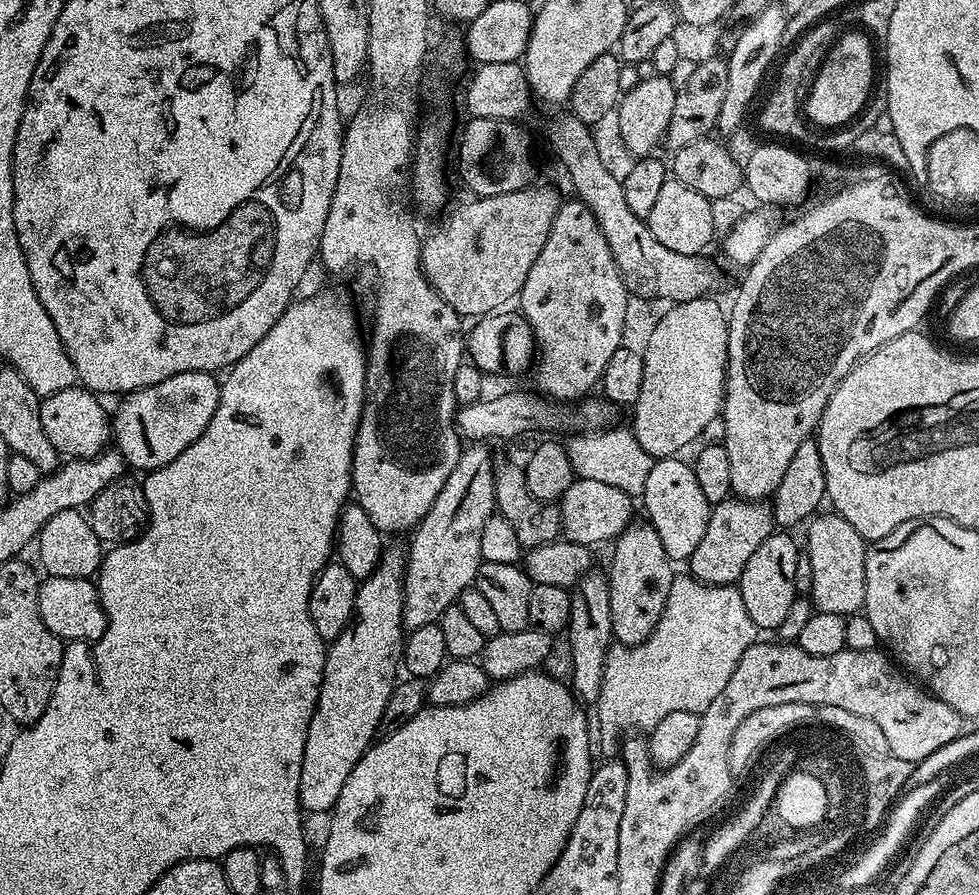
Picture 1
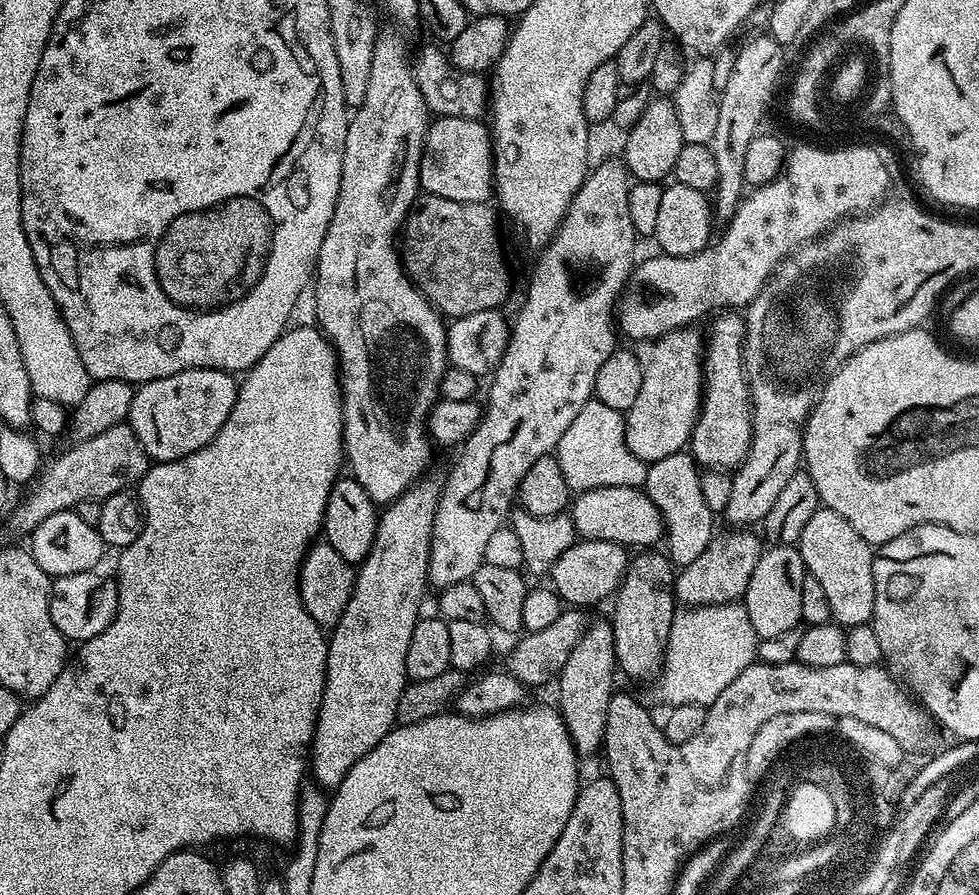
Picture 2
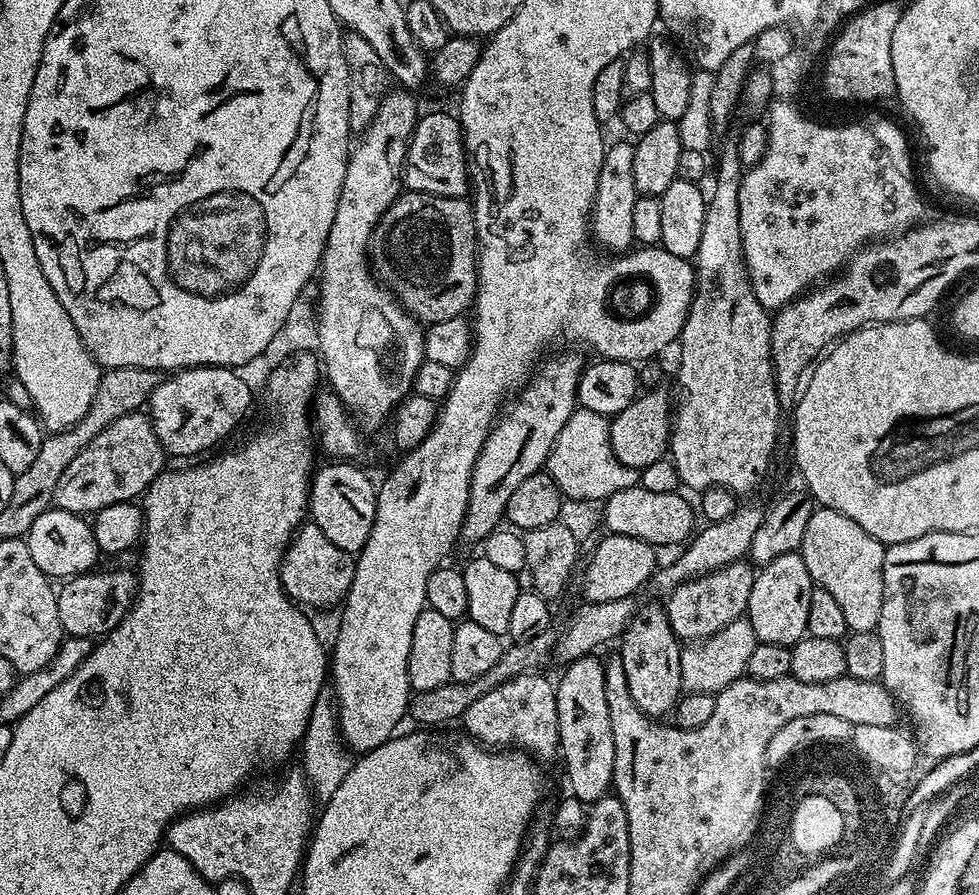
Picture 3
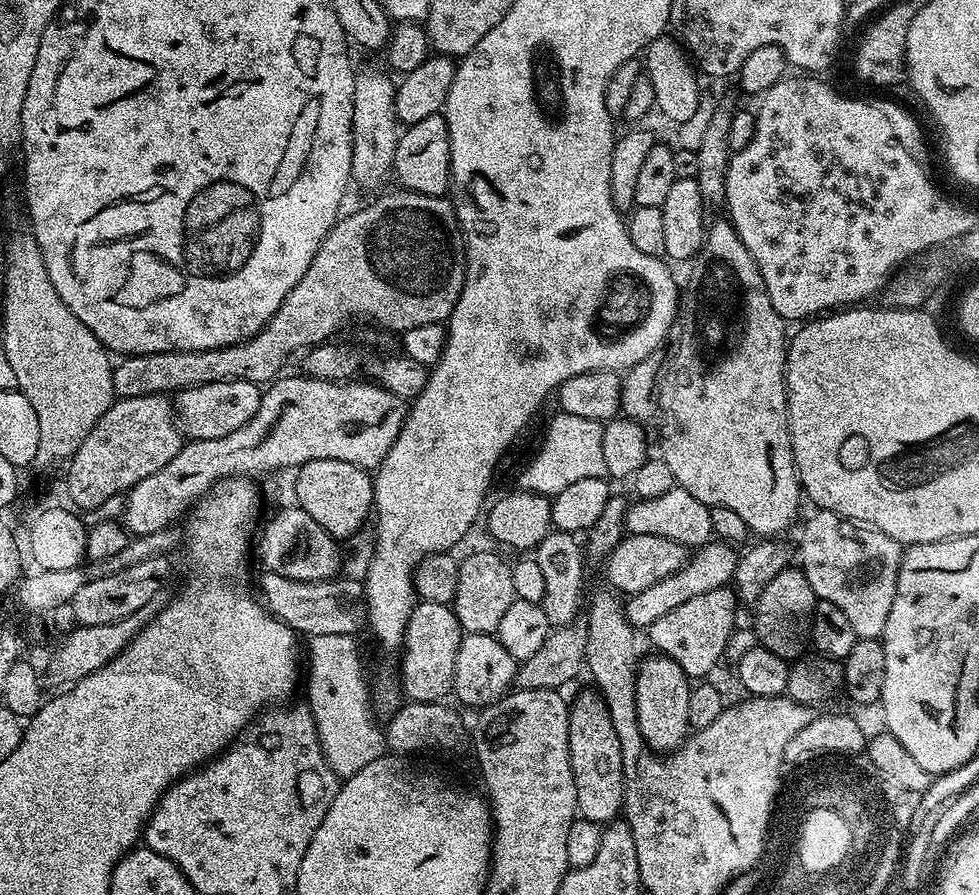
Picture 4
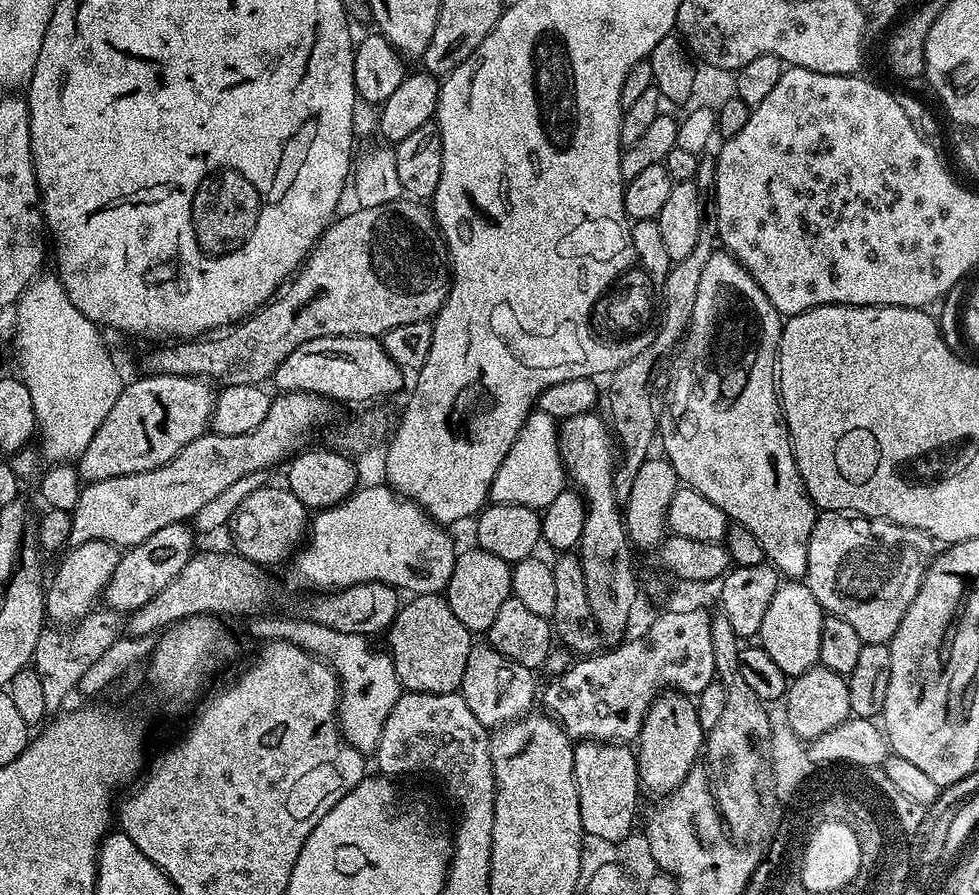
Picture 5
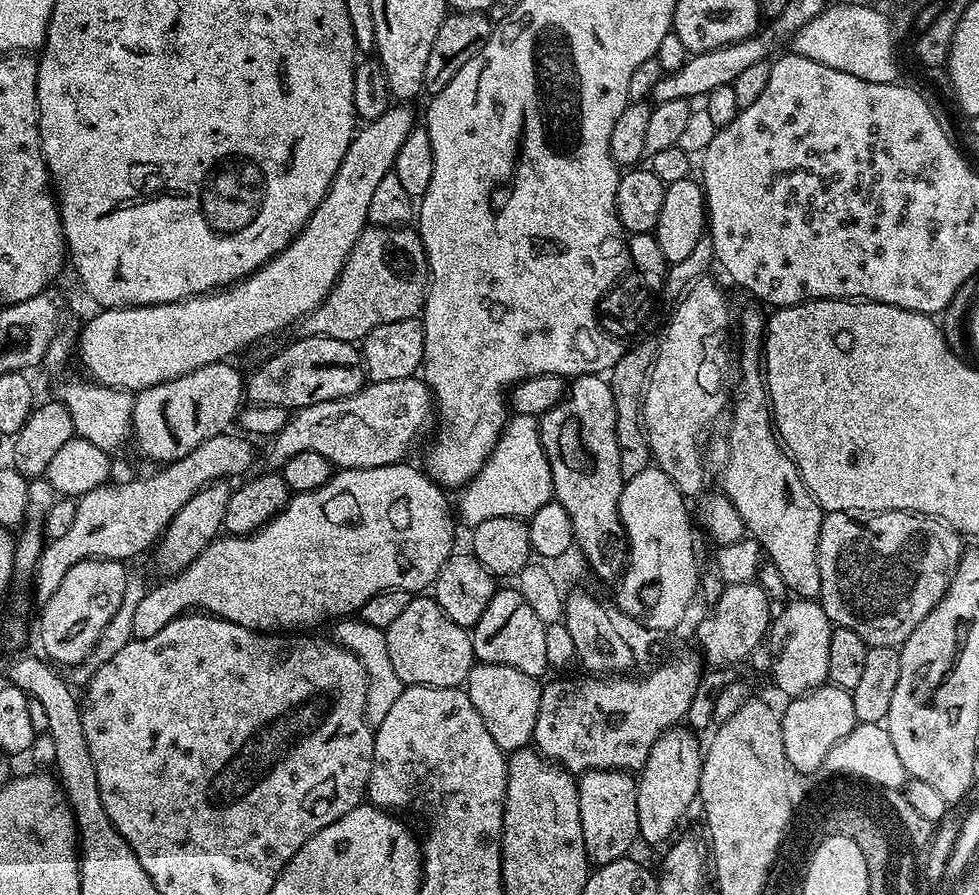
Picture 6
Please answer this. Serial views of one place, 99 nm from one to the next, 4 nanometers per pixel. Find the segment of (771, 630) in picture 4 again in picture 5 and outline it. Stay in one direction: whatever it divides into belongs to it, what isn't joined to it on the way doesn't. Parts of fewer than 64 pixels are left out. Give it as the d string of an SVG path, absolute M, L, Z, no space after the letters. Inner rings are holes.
M788 580L779 585L762 620L758 644L764 648L766 654L774 660L775 665L787 678L806 674L806 670L819 665L822 622L825 615L824 607L820 605L818 598L814 598L807 583Z

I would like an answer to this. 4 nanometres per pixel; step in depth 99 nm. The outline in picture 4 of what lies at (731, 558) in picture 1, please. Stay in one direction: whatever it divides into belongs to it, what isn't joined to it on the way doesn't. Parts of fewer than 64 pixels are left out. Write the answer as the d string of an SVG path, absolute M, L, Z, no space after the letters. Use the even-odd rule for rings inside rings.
M725 586L718 590L710 590L710 594L698 594L698 598L689 598L688 601L682 602L682 606L678 606L674 610L670 610L670 614L658 618L658 622L654 622L646 630L646 636L652 639L652 644L657 653L661 656L668 656L674 662L678 662L678 666L682 666L682 670L689 678L704 678L708 671L715 666L721 659L725 659L728 651L728 639L732 637L733 632L738 627L736 621L736 604L738 605L738 597L731 587Z

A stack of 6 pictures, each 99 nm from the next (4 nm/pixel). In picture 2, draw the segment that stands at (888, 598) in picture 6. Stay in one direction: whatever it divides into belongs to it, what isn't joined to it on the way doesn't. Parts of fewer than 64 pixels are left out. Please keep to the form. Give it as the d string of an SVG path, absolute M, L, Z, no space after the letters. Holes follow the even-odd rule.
M820 506L806 524L806 528L802 530L798 547L804 559L807 575L818 578L818 583L822 585L822 590L826 593L826 599L830 602L832 620L845 629L869 623L874 614L873 545L866 543L862 534L858 534L858 530L854 530L854 526L846 522L846 518L834 514L834 510Z

